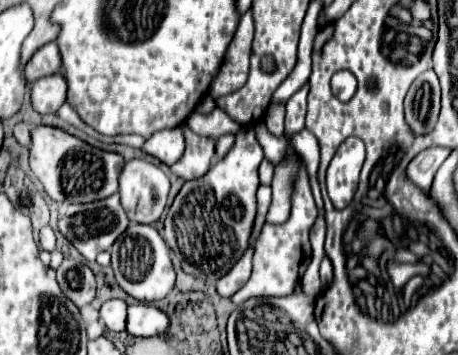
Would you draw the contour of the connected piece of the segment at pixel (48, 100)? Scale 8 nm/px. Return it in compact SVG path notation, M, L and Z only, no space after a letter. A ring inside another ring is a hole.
M60 73L32 83L32 107L38 113L56 113L66 101L66 77Z

